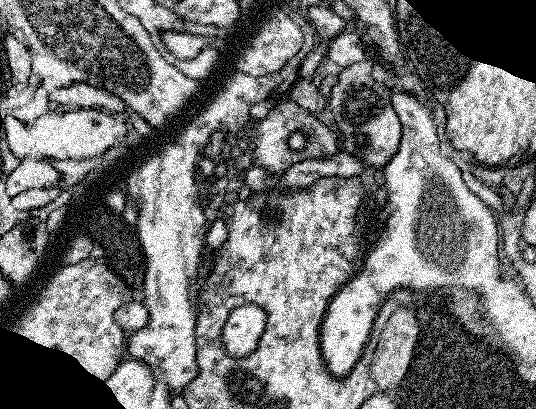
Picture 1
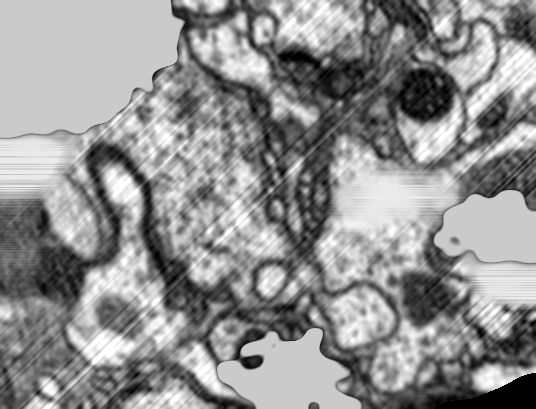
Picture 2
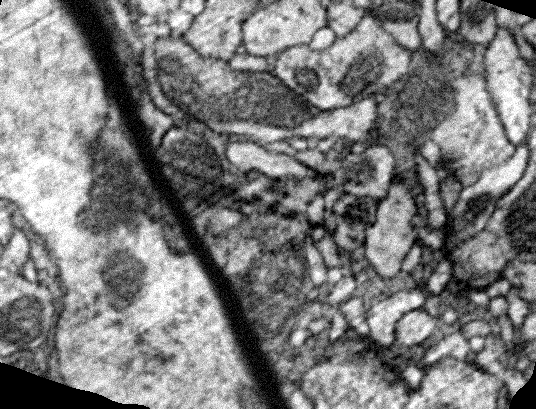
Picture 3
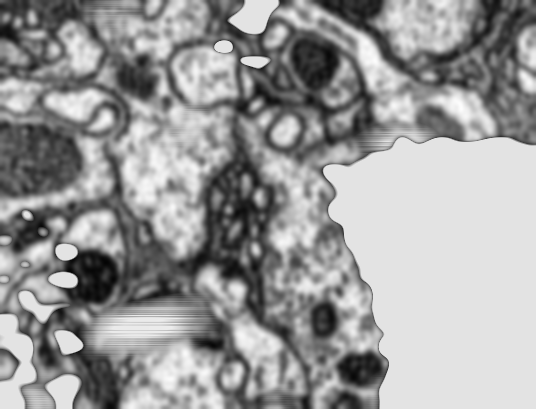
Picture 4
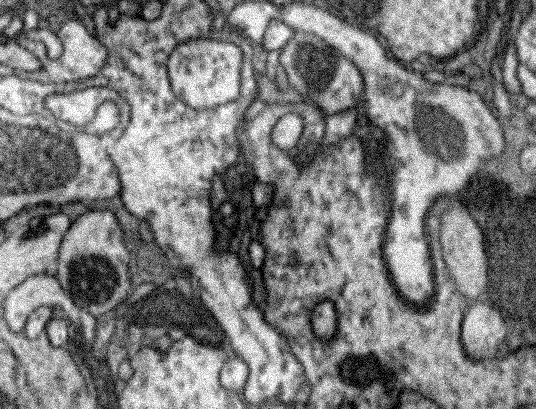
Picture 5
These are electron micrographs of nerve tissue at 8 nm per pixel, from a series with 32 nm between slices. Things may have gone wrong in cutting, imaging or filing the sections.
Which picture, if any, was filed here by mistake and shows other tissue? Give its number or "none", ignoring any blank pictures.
3

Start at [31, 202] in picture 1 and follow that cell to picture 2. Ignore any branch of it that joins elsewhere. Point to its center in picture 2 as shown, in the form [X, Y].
[455, 45]

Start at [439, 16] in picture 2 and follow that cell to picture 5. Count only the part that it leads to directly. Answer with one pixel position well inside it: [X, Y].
[58, 331]

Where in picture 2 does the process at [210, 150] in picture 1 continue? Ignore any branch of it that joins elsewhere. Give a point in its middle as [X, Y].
[319, 195]

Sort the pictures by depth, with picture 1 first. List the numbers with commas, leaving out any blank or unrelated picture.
1, 5, 4, 2

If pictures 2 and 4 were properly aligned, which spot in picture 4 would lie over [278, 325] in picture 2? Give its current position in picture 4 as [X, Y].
[287, 85]

